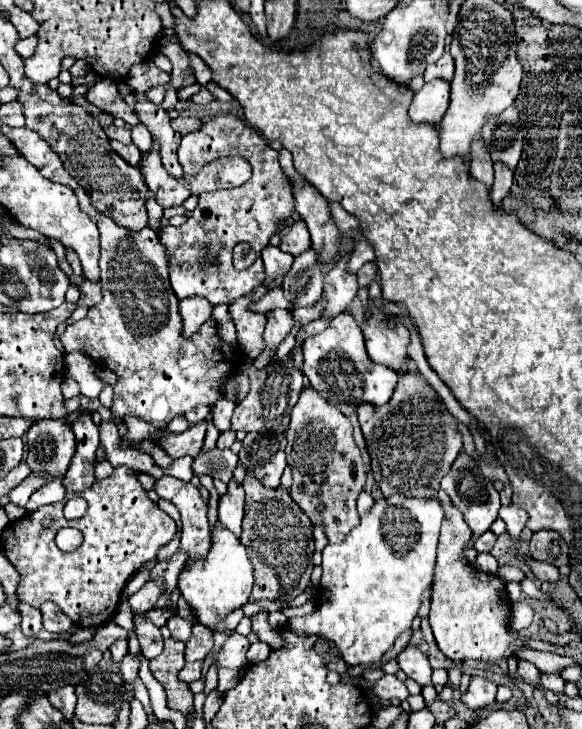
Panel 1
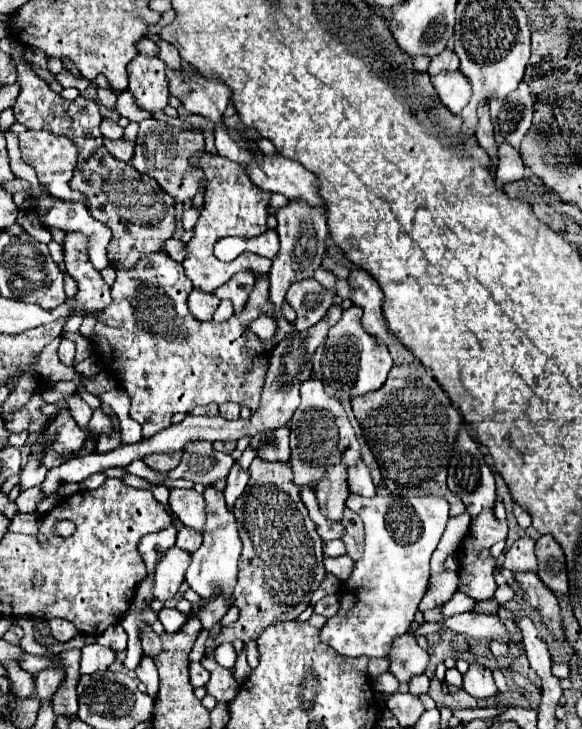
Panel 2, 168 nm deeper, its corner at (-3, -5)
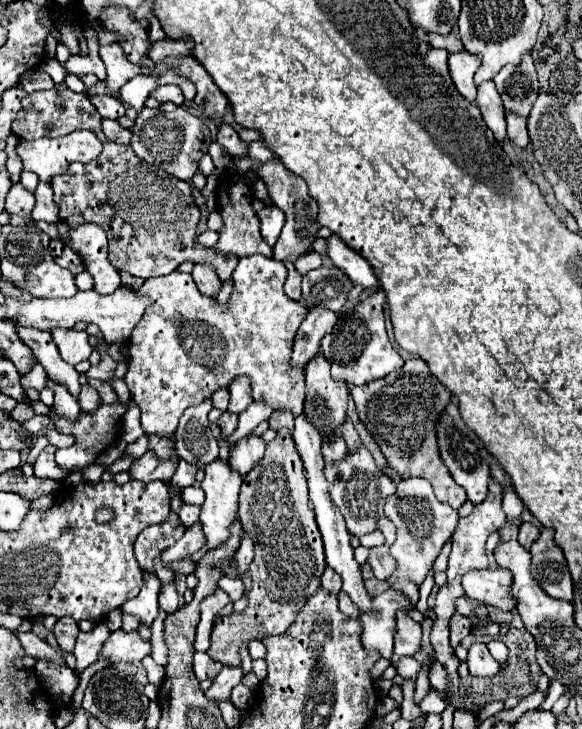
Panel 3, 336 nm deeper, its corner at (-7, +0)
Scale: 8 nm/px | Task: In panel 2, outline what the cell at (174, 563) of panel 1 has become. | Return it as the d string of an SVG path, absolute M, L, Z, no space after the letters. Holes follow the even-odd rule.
M183 527L179 533L177 533L177 547L179 549L185 549L187 553L195 553L199 547L201 547L201 533L193 531L193 529L187 529Z

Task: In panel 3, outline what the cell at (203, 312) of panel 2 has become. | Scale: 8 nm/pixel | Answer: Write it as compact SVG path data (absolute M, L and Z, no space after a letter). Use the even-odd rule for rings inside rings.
M195 264L191 276L195 278L199 292L205 296L215 296L221 288L221 282L217 280L217 272L213 272L213 268L209 268L209 264Z

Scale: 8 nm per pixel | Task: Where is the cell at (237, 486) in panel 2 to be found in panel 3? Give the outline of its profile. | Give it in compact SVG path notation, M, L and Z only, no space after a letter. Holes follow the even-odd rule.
M249 434L241 440L237 440L237 444L231 450L229 462L241 476L247 476L251 472L251 468L261 460L263 452L265 452L263 438L255 436L255 434Z

